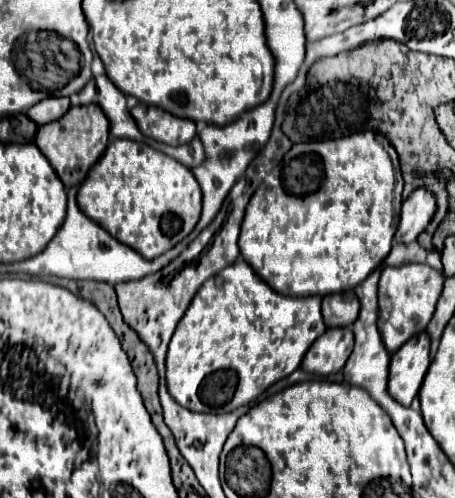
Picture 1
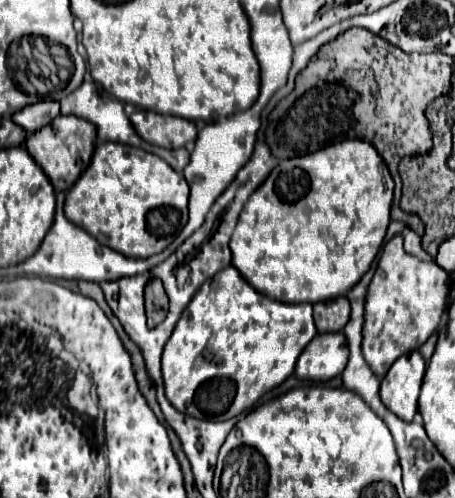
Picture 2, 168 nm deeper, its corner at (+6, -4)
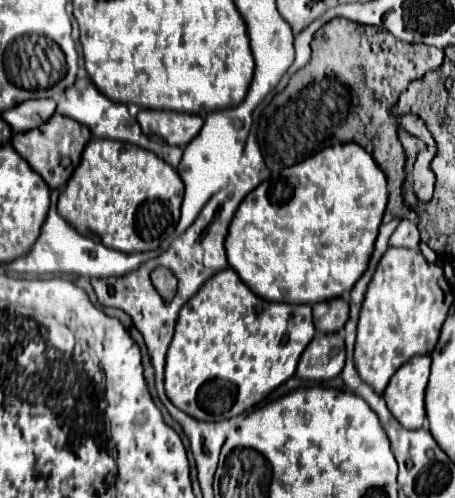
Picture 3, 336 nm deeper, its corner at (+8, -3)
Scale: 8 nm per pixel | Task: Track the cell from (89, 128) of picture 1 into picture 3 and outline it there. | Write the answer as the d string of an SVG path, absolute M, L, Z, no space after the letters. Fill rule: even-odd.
M54 113L52 119L48 119L48 123L32 129L32 131L24 131L24 133L14 133L10 145L14 147L14 151L48 183L50 189L60 189L66 185L66 181L70 179L72 171L78 167L82 151L86 147L90 139L90 131L88 127L84 127L82 123L76 123L74 119L66 119L64 115ZM68 157L72 163L68 167L60 165L60 159Z

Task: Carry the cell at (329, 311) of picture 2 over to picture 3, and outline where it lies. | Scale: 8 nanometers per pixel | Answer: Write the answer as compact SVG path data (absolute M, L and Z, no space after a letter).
M330 299L324 303L312 305L316 329L322 333L336 333L348 321L348 303L344 299Z

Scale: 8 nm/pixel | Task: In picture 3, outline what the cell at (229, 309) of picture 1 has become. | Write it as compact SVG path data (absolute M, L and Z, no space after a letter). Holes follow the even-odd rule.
M222 269L208 279L208 283L204 283L204 287L200 287L200 291L180 309L176 333L166 357L166 395L180 411L200 421L222 421L236 417L258 405L268 393L294 375L296 363L312 337L314 323L310 305L266 303L242 283L234 269ZM256 331L260 331L260 335L268 341L256 341Z

